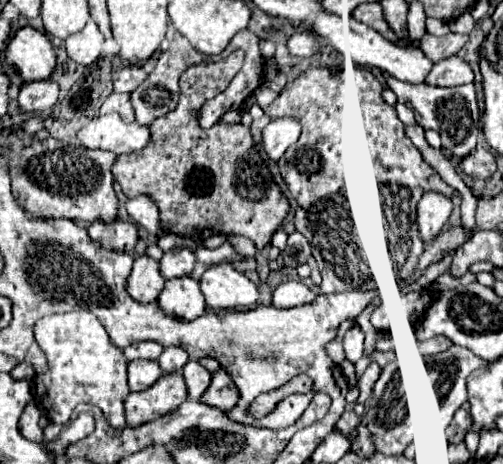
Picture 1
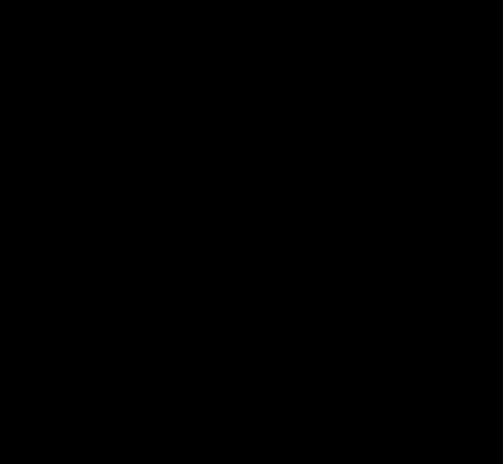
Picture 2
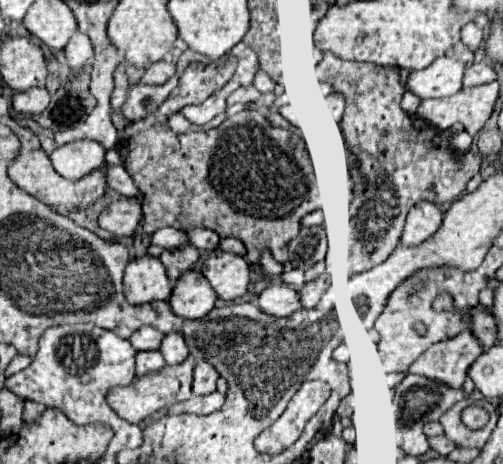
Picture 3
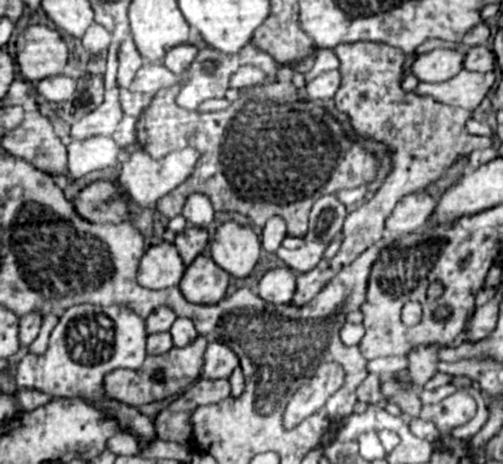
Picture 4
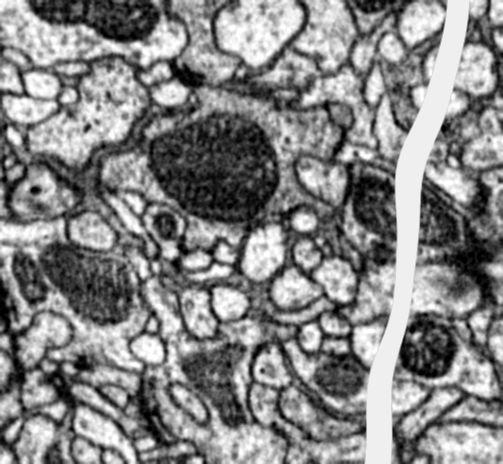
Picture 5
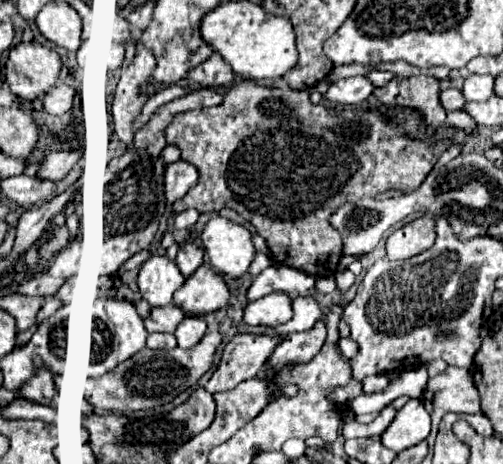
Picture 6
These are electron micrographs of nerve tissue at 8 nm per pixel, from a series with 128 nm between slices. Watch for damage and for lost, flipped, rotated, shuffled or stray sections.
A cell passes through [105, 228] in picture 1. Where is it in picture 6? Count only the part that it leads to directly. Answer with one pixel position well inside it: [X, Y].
[180, 177]

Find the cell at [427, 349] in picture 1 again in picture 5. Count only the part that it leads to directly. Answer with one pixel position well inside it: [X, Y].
[84, 394]

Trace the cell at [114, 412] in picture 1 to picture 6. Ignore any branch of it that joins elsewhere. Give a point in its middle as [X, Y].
[99, 336]

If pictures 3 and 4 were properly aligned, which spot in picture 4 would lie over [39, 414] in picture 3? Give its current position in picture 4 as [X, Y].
[50, 402]

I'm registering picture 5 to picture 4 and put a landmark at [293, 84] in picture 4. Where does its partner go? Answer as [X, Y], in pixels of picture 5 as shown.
[202, 98]

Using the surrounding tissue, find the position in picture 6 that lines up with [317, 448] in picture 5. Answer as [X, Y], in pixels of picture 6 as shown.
[181, 452]

